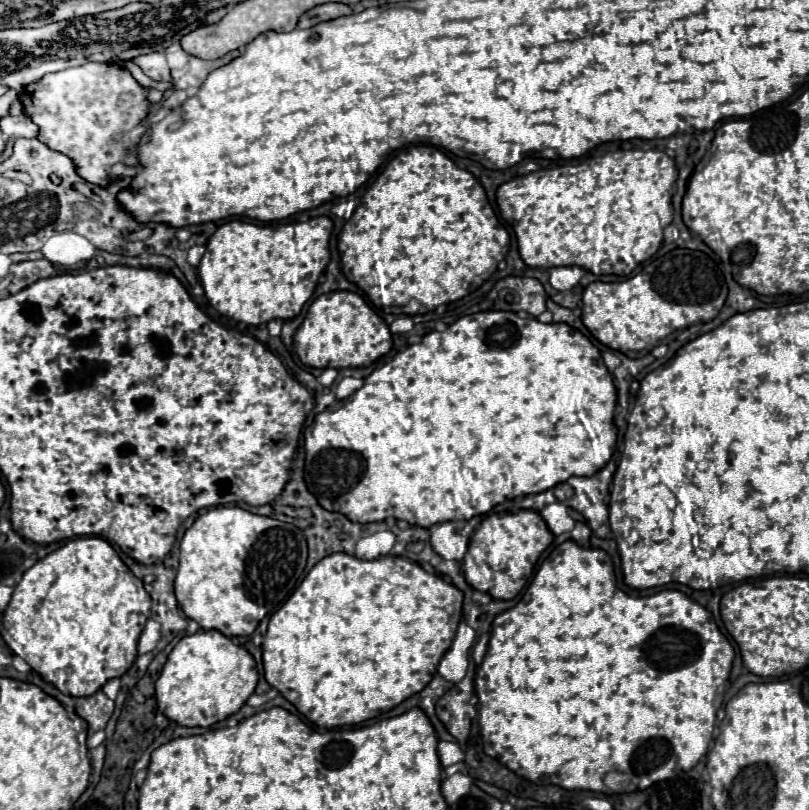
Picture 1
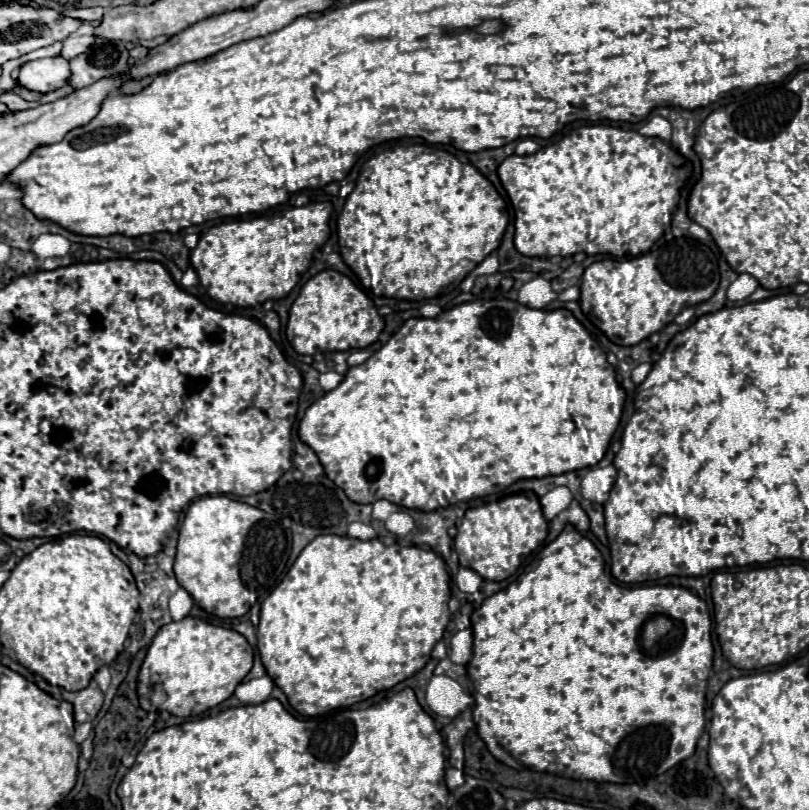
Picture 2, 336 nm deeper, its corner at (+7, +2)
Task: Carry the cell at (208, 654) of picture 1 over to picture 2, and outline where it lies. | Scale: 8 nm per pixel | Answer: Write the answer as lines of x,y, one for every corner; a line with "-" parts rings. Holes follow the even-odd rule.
187,616
163,626
153,638
139,672
139,704
145,710
167,710
181,718
201,716
205,710
225,702
249,674
251,666
253,650
241,634

